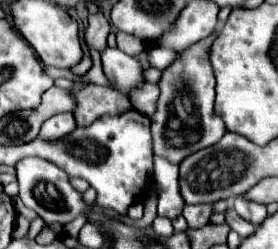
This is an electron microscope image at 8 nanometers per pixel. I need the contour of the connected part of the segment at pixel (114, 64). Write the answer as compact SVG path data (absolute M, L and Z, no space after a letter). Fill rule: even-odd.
M107 47L105 53L101 53L101 59L107 81L115 91L123 93L125 97L129 97L133 89L139 89L145 83L145 69L135 57L119 49Z

